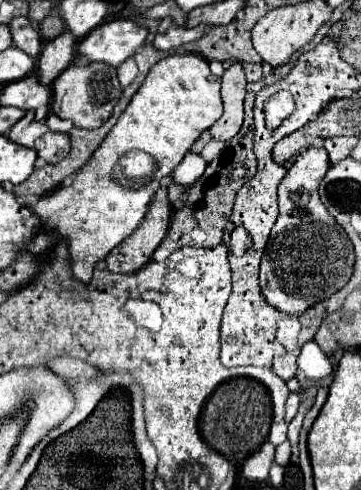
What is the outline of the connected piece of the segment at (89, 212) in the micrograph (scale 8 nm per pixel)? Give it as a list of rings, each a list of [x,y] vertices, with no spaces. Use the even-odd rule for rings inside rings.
[[[173,53],[163,57],[153,65],[87,165],[73,175],[71,185],[67,185],[67,189],[59,187],[49,195],[39,197],[35,205],[29,205],[43,229],[57,231],[67,241],[73,279],[89,283],[95,265],[105,261],[105,257],[139,227],[161,181],[179,165],[195,139],[223,115],[219,87],[221,77],[213,75],[207,59],[197,53]],[[129,151],[145,151],[157,163],[153,163],[149,173],[133,169],[135,163],[117,163],[119,157]]]

